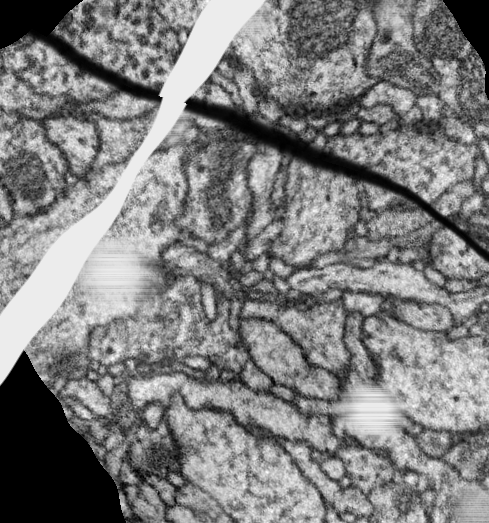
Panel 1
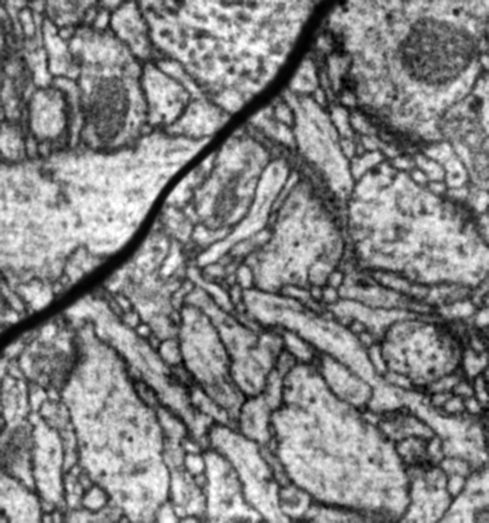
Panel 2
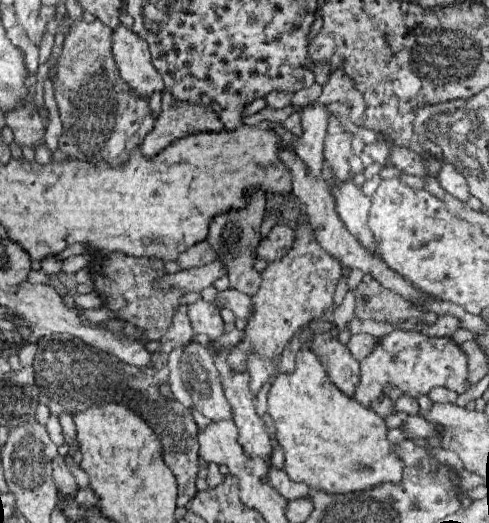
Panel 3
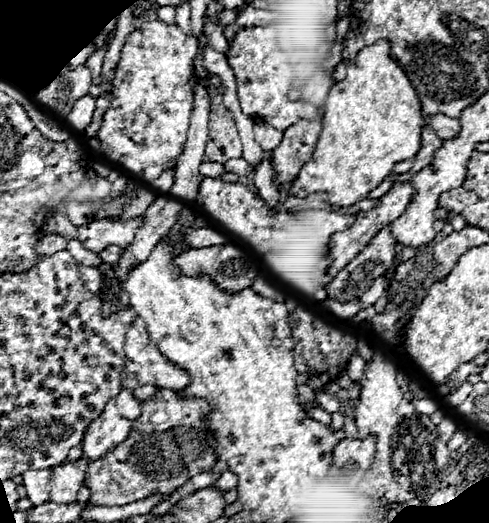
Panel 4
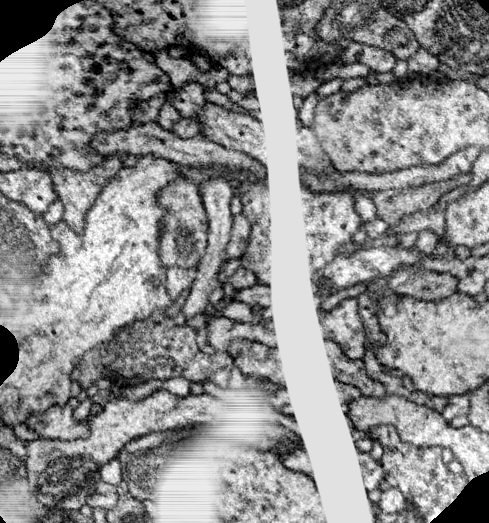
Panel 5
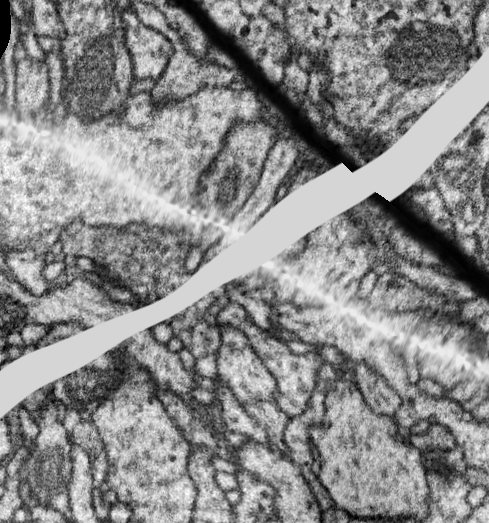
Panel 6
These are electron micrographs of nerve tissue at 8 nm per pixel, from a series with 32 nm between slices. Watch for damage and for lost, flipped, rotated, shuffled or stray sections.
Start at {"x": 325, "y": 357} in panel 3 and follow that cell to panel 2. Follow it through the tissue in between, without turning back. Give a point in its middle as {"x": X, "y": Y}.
{"x": 339, "y": 379}

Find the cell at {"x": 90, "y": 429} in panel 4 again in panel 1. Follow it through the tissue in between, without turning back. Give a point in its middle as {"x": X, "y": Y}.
{"x": 79, "y": 138}

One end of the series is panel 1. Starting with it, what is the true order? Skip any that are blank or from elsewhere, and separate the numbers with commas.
1, 2, 6, 5, 4, 3

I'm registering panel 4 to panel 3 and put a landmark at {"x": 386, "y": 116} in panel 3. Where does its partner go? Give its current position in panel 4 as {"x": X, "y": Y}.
{"x": 68, "y": 170}

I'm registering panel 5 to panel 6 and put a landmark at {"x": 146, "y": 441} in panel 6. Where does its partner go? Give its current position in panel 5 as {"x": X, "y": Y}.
{"x": 240, "y": 475}

